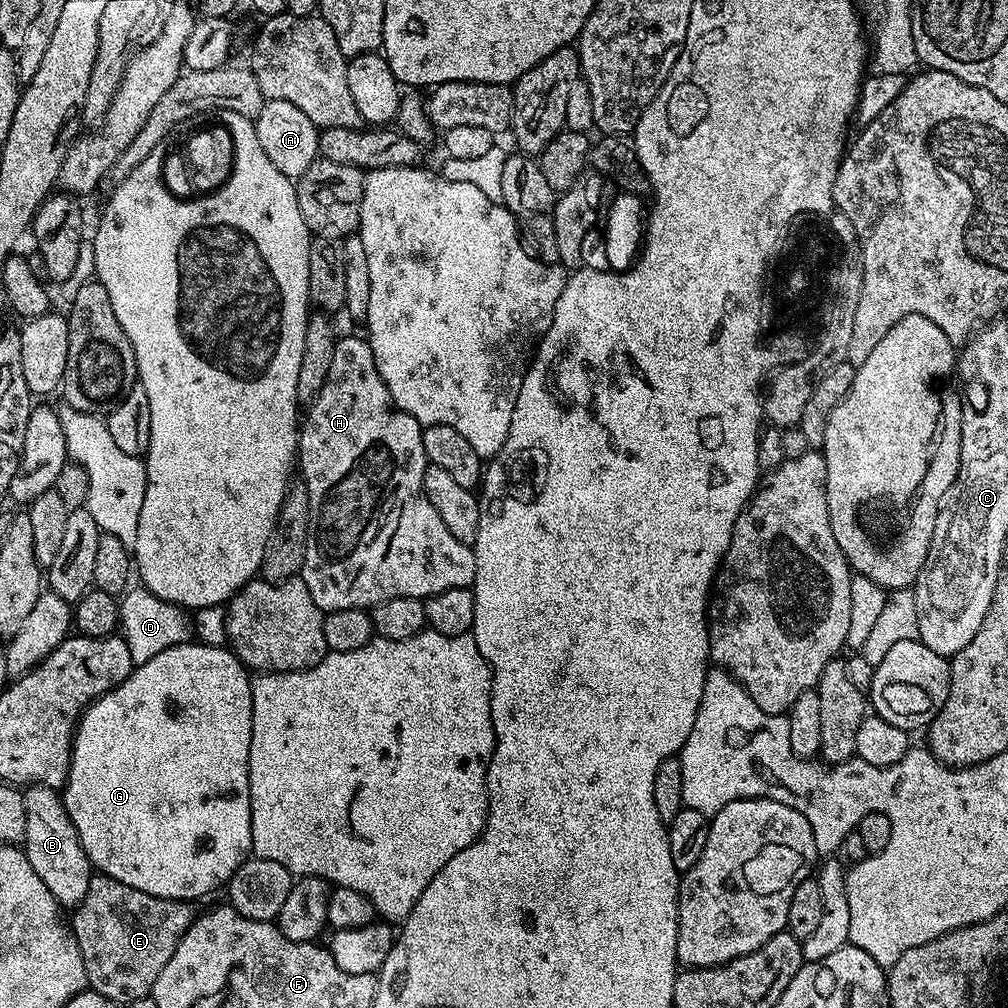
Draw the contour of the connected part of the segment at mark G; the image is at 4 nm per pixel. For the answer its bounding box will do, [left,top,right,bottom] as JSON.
[62,642,252,902]

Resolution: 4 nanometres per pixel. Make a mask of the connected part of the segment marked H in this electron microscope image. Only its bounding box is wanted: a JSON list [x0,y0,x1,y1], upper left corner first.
[298,336,476,614]

